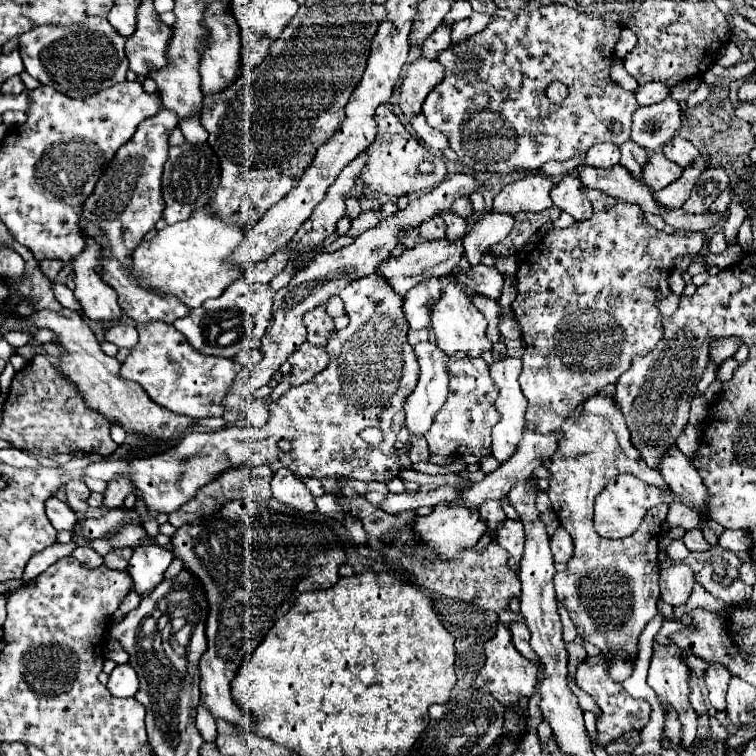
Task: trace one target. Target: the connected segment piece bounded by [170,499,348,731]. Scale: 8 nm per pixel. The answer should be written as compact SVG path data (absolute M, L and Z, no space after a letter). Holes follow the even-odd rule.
M234 499L224 503L218 511L204 515L192 523L186 523L176 529L170 537L172 555L182 559L184 569L192 573L192 577L202 585L208 617L206 617L206 639L208 649L200 659L200 693L210 709L212 717L226 719L238 727L254 731L254 719L234 703L230 697L230 683L236 675L238 665L262 643L272 625L286 615L286 611L294 605L296 597L314 589L330 589L338 581L338 569L348 561L344 543L338 541L336 531L330 523L304 519L302 515L286 515L286 513L270 513L268 509L254 507L252 501ZM262 513L270 517L270 523L262 523Z

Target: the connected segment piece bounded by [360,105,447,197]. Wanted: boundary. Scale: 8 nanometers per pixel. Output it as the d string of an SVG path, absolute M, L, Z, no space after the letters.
M380 105L376 109L374 121L378 123L378 133L376 133L374 143L368 147L368 163L360 175L360 179L372 193L386 195L386 197L400 197L400 195L432 189L445 180L447 167L443 157L433 158L434 166L438 167L432 173L418 171L420 161L424 161L424 157L422 157L424 147L408 133L408 129L400 123L400 119L390 111L388 105Z

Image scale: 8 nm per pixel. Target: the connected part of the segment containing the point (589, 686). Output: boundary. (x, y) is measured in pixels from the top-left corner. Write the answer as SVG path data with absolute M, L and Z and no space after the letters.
M602 655L598 657L588 657L580 663L578 671L576 671L576 685L586 691L596 703L598 707L602 709L602 715L598 719L598 739L596 743L600 747L604 747L608 741L614 741L618 739L620 735L632 731L632 729L642 729L646 723L648 723L648 717L650 717L650 705L644 701L644 699L634 699L630 697L624 687L620 683L614 683L608 675L606 675L606 661L602 659Z

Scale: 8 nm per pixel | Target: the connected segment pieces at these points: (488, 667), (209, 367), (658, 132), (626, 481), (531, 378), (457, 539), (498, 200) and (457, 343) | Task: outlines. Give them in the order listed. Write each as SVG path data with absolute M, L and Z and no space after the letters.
M498 623L496 635L490 641L484 643L484 651L486 651L486 663L484 663L484 667L480 669L480 673L474 681L474 685L478 689L484 689L484 691L492 693L500 703L504 703L508 707L516 707L520 697L532 697L538 667L518 653L518 649L512 643L510 629L504 623Z
M150 321L150 323L136 325L136 329L138 329L140 339L132 347L128 359L122 363L120 377L140 383L142 389L148 393L148 397L152 401L156 401L158 405L162 405L170 411L176 411L176 413L182 413L182 415L188 415L188 417L220 417L224 413L224 397L232 389L238 373L242 371L242 365L236 359L204 355L204 353L196 351L188 343L188 339L168 323Z
M670 95L654 105L638 107L632 123L632 141L648 151L658 151L680 127L680 105Z
M618 475L618 477L610 479L606 489L596 499L596 507L594 507L594 525L596 525L596 531L598 531L598 535L608 537L608 539L628 537L642 523L642 519L648 513L648 509L658 505L658 503L662 503L662 501L670 505L672 501L680 501L680 499L674 493L662 495L656 487L640 481L634 475Z
M586 189L594 213L586 221L576 221L566 229L550 229L542 237L542 245L530 253L530 259L516 273L518 295L512 303L514 317L522 329L526 353L522 357L520 387L528 399L526 421L534 423L536 433L558 429L572 411L602 387L616 383L622 371L628 371L636 355L650 353L664 335L662 313L656 303L670 295L670 273L674 261L684 255L700 253L708 239L706 231L674 231L672 235L646 223L638 205L622 203L598 189Z
M440 503L434 507L434 511L430 515L418 517L414 521L414 529L424 543L432 543L430 547L436 549L436 553L440 553L444 559L452 559L454 555L458 555L458 551L462 551L466 547L474 547L478 543L478 539L484 535L484 531L488 529L488 525L480 517L478 509L468 509L462 503L448 505L448 507L444 503Z
M528 175L524 179L518 179L516 183L506 185L492 203L494 213L508 213L516 215L520 211L526 213L540 213L548 207L552 207L550 189L554 187L552 179L546 175Z
M450 281L440 293L440 297L432 303L430 319L432 319L432 329L436 333L436 345L446 355L462 351L470 357L480 357L482 351L492 349L492 343L486 339L486 319L482 319L482 313L466 299L466 293L460 291L456 281Z

